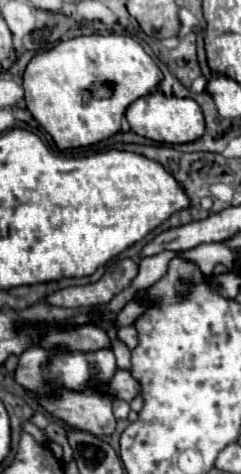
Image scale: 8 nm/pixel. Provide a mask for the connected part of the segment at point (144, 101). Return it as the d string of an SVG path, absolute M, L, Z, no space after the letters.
M154 91L146 97L136 99L126 109L126 119L134 133L148 137L152 141L158 141L158 143L190 143L202 137L204 133L204 117L202 117L200 105L194 99L166 97L160 91Z

